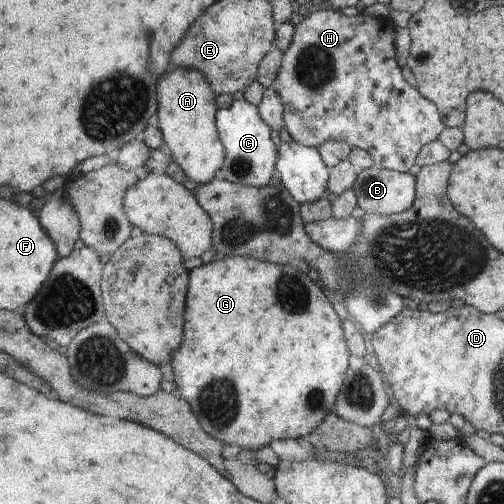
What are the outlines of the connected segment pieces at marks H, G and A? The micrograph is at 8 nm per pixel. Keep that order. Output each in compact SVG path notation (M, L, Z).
M318 9L318 11L311 11L308 16L301 20L294 26L292 38L290 40L288 49L282 52L281 64L279 70L271 83L271 88L276 92L280 98L282 106L282 121L285 125L289 136L297 144L317 148L319 144L325 141L345 141L350 147L360 148L369 154L372 158L372 164L377 168L395 171L398 173L407 173L407 170L413 166L415 157L419 154L419 150L437 139L441 129L444 127L442 120L439 118L438 110L434 104L431 104L427 99L424 99L415 86L409 86L400 72L400 67L396 63L395 48L393 48L393 24L383 22L379 18L371 18L357 14L354 16L345 16L337 9Z
M246 256L219 257L212 263L206 263L190 271L190 288L191 292L186 298L187 340L183 342L178 352L175 352L171 366L177 389L194 409L203 432L211 432L210 435L222 444L235 444L247 450L259 450L262 446L267 446L271 440L297 440L313 432L323 422L325 416L331 413L348 367L350 352L347 350L343 330L335 311L310 275L299 271L294 264L277 266Z
M175 68L161 76L157 84L159 102L155 122L161 129L168 152L189 180L199 185L209 182L217 175L224 158L215 120L218 110L210 82L195 68Z

